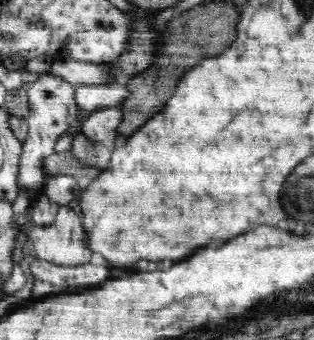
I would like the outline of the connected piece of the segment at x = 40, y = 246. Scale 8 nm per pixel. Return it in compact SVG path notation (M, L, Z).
M68 205L59 206L55 220L49 226L41 228L34 224L30 225L28 229L29 239L31 239L33 249L35 249L39 259L49 261L54 265L76 267L76 265L88 263L92 257L92 252L87 248L87 239L85 239L81 217Z

